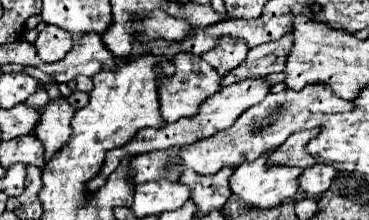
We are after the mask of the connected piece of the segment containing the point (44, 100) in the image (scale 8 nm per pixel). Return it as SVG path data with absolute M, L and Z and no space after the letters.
M39 89L35 95L31 95L29 97L29 101L25 101L25 105L27 107L33 107L35 111L43 111L43 107L49 103L49 97L47 97L47 93L45 93L45 89Z

